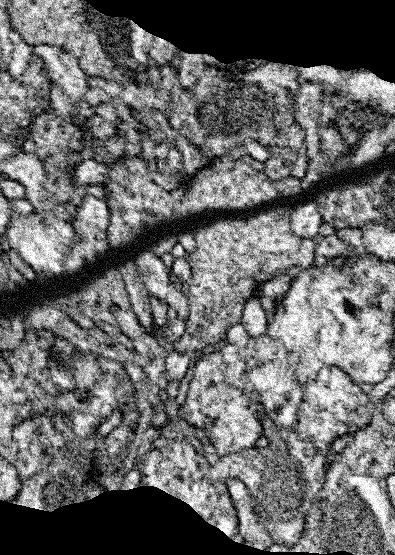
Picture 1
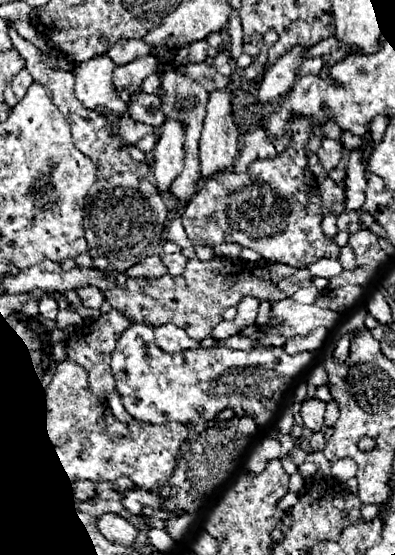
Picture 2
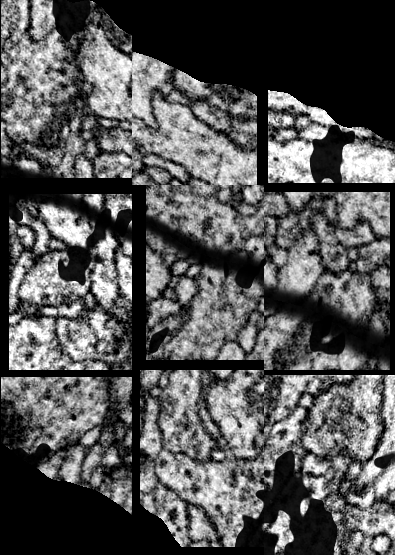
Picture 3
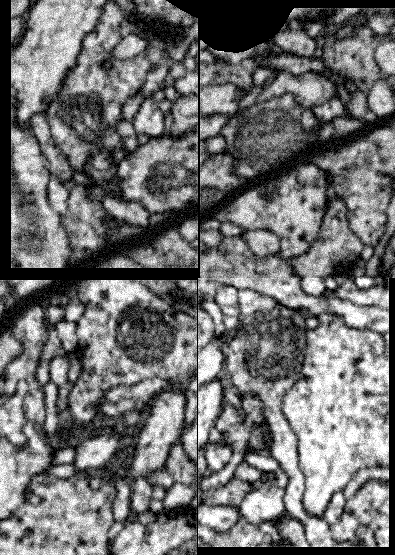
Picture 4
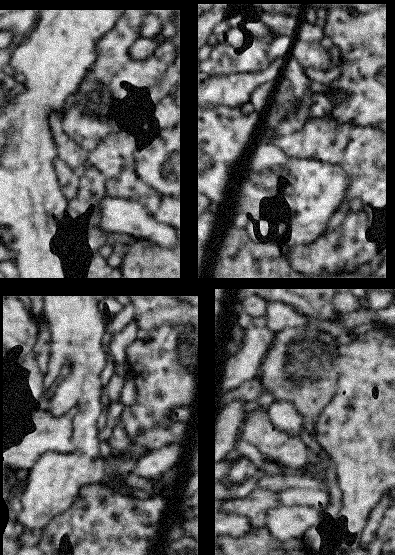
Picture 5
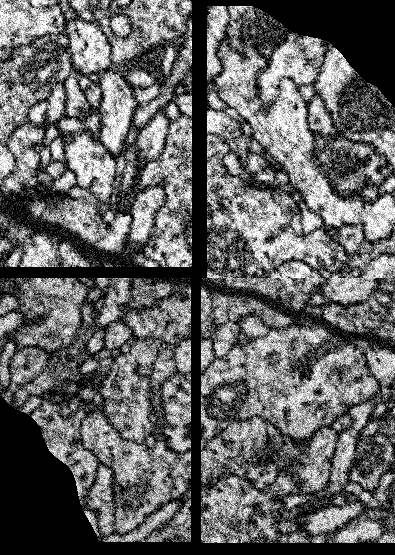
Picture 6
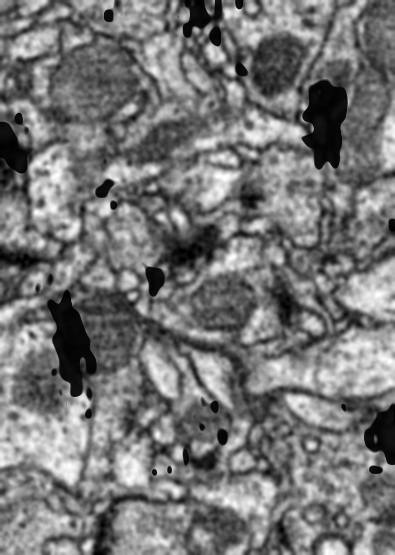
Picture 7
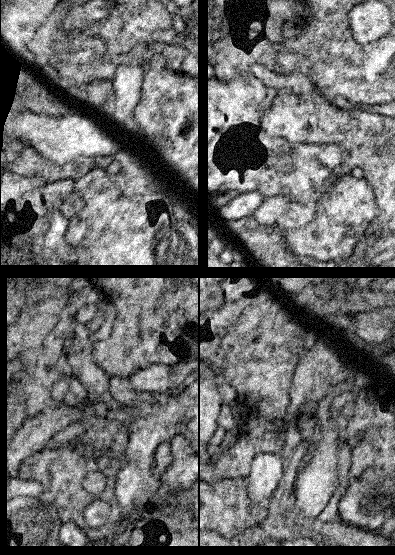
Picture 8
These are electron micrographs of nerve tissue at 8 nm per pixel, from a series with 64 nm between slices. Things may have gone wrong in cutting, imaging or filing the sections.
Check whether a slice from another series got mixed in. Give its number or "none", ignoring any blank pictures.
none

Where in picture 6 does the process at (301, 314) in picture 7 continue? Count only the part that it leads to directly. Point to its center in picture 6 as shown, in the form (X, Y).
(256, 163)

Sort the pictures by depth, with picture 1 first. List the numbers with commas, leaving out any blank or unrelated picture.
1, 8, 6, 3, 5, 4, 2, 7

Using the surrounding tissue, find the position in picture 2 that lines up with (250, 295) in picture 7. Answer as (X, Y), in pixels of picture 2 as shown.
(286, 207)

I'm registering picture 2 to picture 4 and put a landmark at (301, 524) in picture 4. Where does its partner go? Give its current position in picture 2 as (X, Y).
(47, 61)

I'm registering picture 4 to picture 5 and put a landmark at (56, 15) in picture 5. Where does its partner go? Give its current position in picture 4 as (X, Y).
(39, 26)

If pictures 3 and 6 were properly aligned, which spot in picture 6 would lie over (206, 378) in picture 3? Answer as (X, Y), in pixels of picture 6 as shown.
(163, 362)

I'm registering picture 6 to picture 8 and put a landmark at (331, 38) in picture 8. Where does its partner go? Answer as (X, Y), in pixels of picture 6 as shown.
(270, 525)

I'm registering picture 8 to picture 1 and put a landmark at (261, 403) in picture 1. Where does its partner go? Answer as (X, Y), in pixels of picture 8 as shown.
(322, 181)

